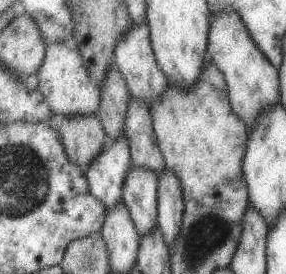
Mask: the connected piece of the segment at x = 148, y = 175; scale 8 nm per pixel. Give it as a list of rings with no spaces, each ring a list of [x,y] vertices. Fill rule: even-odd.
[[[130,165],[120,197],[139,236],[157,227],[157,174],[154,171]]]

